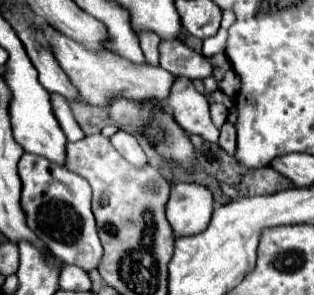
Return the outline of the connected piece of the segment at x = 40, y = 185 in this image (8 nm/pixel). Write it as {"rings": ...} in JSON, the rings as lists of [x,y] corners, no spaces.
{"rings":[[[25,153],[17,163],[21,179],[21,207],[27,217],[27,227],[47,245],[47,249],[65,265],[79,265],[83,271],[99,267],[103,247],[97,235],[95,217],[91,211],[89,183],[71,173],[67,167],[55,165],[39,155]]]}

